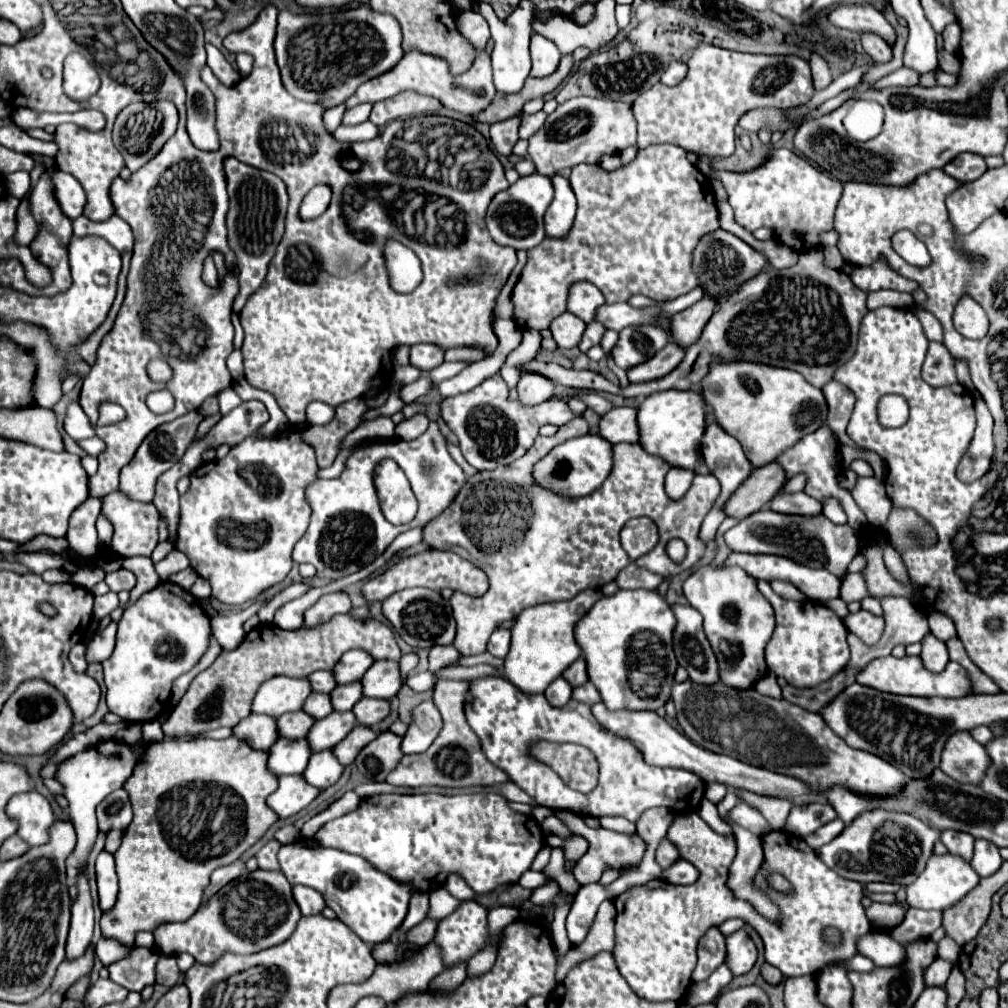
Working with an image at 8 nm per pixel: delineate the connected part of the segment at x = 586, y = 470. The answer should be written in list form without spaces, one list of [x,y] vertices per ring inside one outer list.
[[[583,435],[557,445],[533,469],[535,483],[553,489],[563,497],[583,497],[593,493],[613,471],[613,445],[601,435]]]

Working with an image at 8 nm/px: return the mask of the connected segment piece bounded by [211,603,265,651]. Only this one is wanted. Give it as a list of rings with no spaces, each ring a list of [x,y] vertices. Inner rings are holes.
[[[253,603],[249,605],[247,609],[243,611],[237,611],[237,613],[217,613],[211,617],[211,631],[213,631],[213,637],[217,639],[217,643],[221,645],[221,649],[225,651],[231,651],[237,647],[237,643],[243,641],[245,637],[245,631],[243,631],[243,623],[251,617],[251,615],[257,615],[257,611],[263,607],[265,603]]]

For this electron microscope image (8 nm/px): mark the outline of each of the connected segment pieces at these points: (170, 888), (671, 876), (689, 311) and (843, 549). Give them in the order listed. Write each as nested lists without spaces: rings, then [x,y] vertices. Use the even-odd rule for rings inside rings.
[[[179,737],[179,739],[167,739],[167,741],[151,743],[147,747],[145,759],[135,765],[133,775],[123,785],[127,789],[131,805],[133,805],[133,821],[123,833],[121,847],[115,851],[115,869],[117,869],[117,877],[119,877],[119,897],[117,897],[115,909],[111,909],[111,913],[105,913],[101,917],[101,935],[105,939],[115,939],[121,945],[133,949],[135,947],[135,935],[139,931],[155,931],[163,923],[187,921],[199,909],[203,889],[207,887],[207,881],[209,881],[211,873],[217,867],[223,867],[223,865],[229,865],[229,863],[237,861],[243,851],[247,851],[251,845],[255,845],[265,835],[265,831],[279,819],[279,815],[273,809],[267,809],[267,803],[265,803],[267,795],[271,795],[277,789],[277,775],[273,775],[269,771],[267,757],[269,757],[269,751],[253,749],[237,737],[229,737],[229,739],[223,739],[223,741],[215,741],[215,739],[209,739],[209,737],[195,737],[195,739],[193,737]]]
[[[679,859],[675,865],[671,865],[669,869],[663,871],[661,879],[669,881],[669,883],[677,883],[677,885],[691,885],[699,879],[699,871],[685,859]]]
[[[703,297],[701,301],[697,301],[695,305],[687,307],[681,313],[675,313],[675,335],[673,341],[679,341],[679,345],[685,345],[685,349],[695,343],[703,331],[703,327],[707,325],[707,321],[711,319],[711,315],[717,311],[719,307],[719,299],[717,297]]]
[[[771,509],[757,511],[747,519],[739,521],[733,529],[725,533],[725,541],[733,551],[741,553],[761,553],[779,555],[799,565],[813,569],[827,569],[837,577],[845,577],[845,569],[857,555],[857,533],[849,525],[835,525],[823,513],[819,515],[783,515]]]

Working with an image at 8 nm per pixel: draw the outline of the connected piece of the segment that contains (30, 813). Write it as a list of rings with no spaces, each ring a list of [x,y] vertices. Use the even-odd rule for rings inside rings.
[[[37,791],[19,793],[7,803],[7,815],[19,821],[17,835],[31,847],[45,845],[49,841],[49,829],[55,823],[49,801]]]

